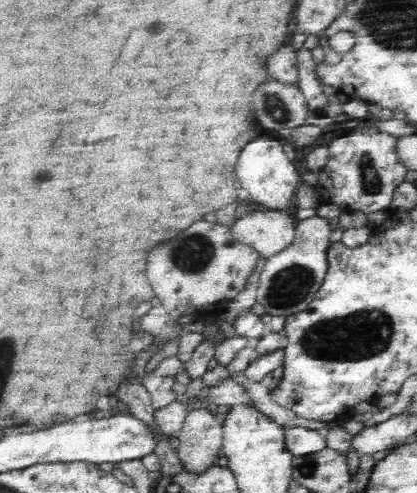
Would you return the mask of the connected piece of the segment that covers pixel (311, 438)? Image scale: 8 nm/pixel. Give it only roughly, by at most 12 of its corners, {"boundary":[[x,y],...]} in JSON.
{"boundary":[[328,428],[285,429],[286,449],[294,456],[325,449]]}

